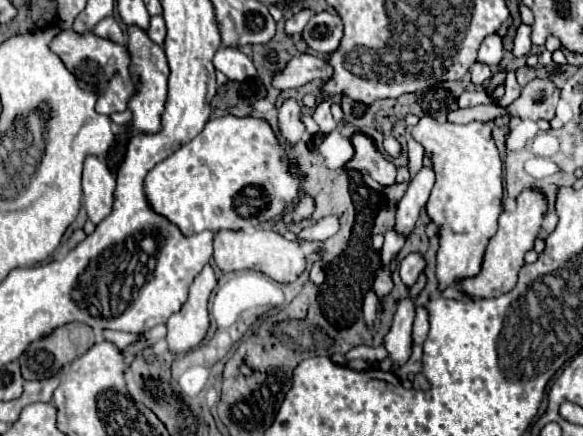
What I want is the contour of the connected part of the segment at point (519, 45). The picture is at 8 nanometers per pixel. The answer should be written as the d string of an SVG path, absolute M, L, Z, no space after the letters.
M524 23L518 27L518 33L516 33L516 39L514 39L514 49L512 49L514 57L524 57L524 55L530 53L530 47L532 47L530 31L532 29L528 25L524 25Z

